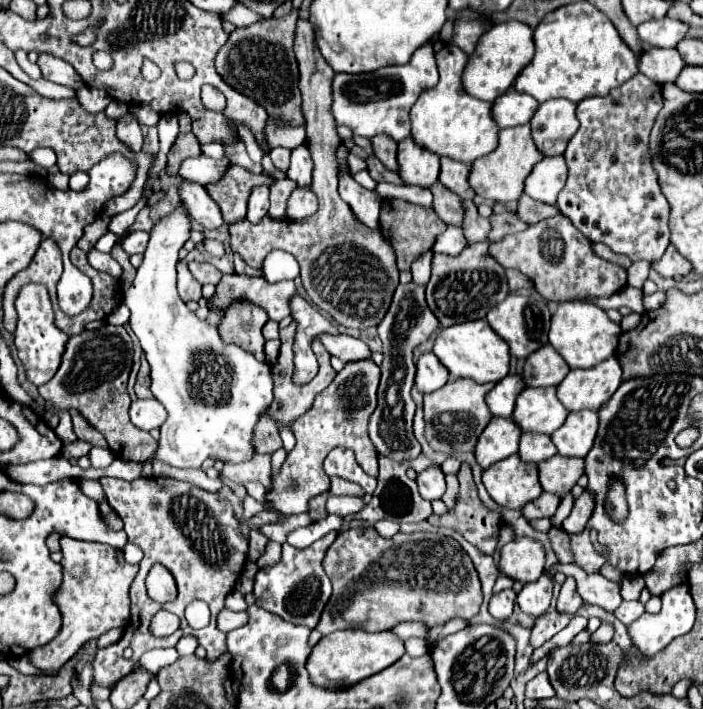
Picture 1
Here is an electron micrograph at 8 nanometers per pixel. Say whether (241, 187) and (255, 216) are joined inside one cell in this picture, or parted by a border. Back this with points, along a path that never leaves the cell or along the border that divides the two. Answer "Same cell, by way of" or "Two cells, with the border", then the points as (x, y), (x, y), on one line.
Two cells, with the border (246, 218), (248, 199), (252, 193), (252, 189), (254, 187), (261, 186)

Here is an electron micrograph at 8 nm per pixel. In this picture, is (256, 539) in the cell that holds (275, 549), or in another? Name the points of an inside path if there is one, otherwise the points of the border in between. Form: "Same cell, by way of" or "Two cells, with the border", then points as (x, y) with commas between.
Two cells, with the border (256, 561), (265, 553), (267, 544), (270, 541)

